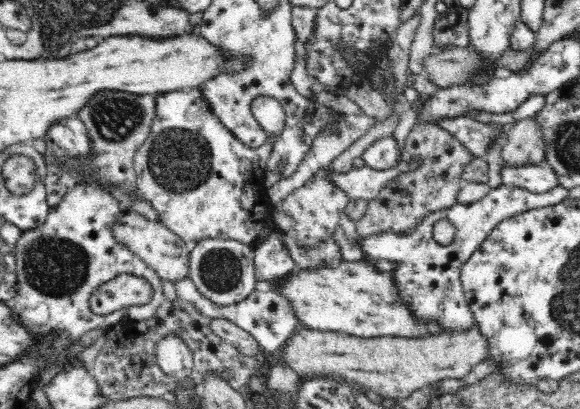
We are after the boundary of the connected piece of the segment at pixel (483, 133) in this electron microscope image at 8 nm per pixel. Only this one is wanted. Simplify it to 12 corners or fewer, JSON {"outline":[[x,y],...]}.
{"outline":[[466,115],[431,123],[450,132],[475,158],[484,159],[496,133]]}

